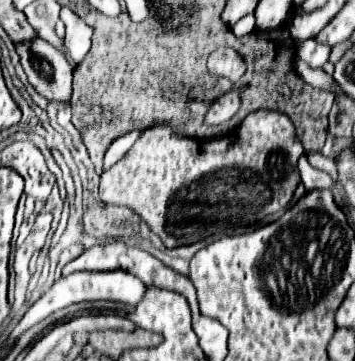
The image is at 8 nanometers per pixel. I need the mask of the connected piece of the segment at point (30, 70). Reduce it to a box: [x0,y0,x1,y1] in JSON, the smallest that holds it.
[16,39,72,103]

